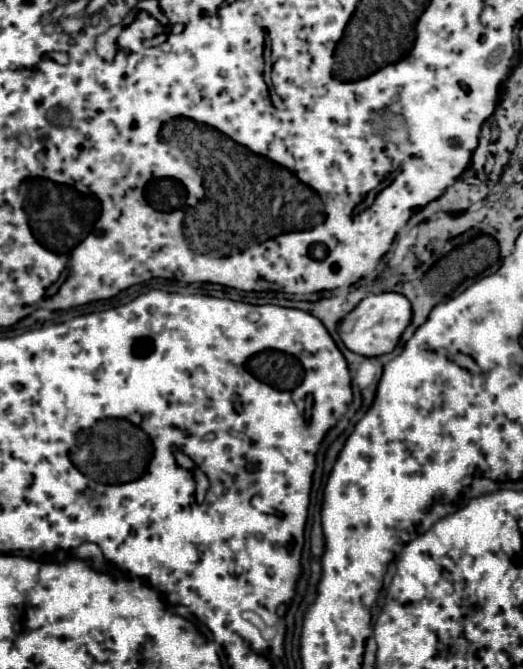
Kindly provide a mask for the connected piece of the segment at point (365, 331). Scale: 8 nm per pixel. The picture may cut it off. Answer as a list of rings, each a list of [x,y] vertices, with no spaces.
[[[368,293],[342,321],[338,323],[338,335],[344,341],[344,345],[364,357],[374,357],[382,353],[390,353],[406,325],[410,323],[412,307],[408,305],[408,299],[400,293]]]

